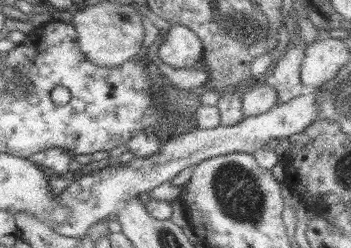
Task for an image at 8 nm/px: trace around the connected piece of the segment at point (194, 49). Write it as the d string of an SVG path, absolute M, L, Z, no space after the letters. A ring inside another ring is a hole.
M172 25L172 27L162 32L165 40L158 43L158 58L176 68L191 68L198 59L202 58L203 47L197 35L187 27Z

